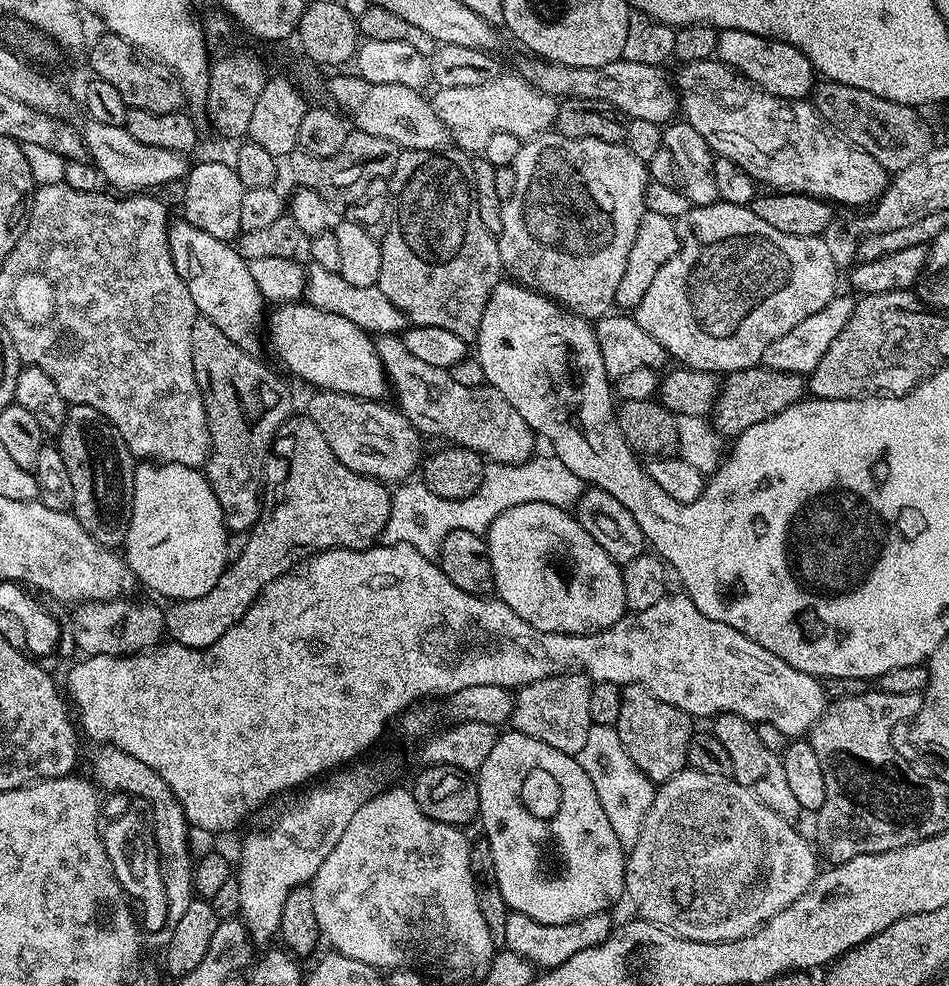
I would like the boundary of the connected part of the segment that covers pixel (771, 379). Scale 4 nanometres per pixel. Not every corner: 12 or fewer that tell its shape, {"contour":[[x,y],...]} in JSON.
{"contour":[[727,373],[710,423],[725,438],[806,396],[805,377]]}

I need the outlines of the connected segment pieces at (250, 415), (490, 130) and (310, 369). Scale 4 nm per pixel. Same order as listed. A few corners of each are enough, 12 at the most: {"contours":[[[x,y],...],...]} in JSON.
{"contours":[[[203,318],[190,330],[210,430],[202,471],[229,533],[262,515],[293,415],[283,375]],[[519,74],[437,87],[451,143],[483,153],[493,134],[523,142],[556,123],[557,101]],[[307,302],[266,320],[289,377],[383,401],[373,337]]]}

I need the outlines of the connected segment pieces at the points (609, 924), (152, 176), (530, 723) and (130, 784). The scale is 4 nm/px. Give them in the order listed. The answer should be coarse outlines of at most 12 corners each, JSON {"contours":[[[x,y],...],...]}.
{"contours":[[[509,911],[507,951],[537,969],[562,966],[614,927],[599,912],[543,924]],[[123,127],[80,128],[101,177],[121,192],[187,175],[187,157],[147,146]],[[593,681],[525,684],[511,727],[567,756],[586,746]],[[104,746],[94,780],[152,814],[168,919],[194,899],[190,825],[166,782]]]}

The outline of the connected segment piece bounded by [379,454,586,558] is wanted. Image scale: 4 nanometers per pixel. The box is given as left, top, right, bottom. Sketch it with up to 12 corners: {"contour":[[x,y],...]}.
{"contour":[[561,457],[485,463],[470,498],[422,482],[392,492],[379,543],[439,557],[454,530],[487,533],[532,502],[567,509],[586,490]]}

